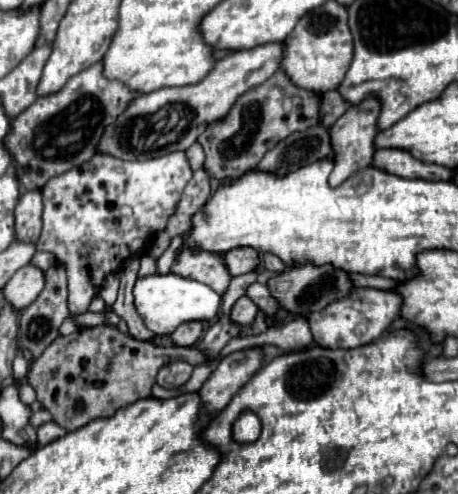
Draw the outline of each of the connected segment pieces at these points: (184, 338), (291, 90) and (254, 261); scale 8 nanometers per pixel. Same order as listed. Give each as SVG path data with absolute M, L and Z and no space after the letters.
M192 320L192 322L180 324L170 338L176 346L194 346L200 336L202 336L202 322Z
M278 70L264 84L244 92L222 120L208 124L206 130L198 136L198 142L202 144L206 154L204 170L208 172L210 178L216 180L240 178L244 172L254 170L258 160L262 160L262 156L280 140L284 140L292 132L302 132L306 128L316 126L318 108L320 108L318 94L294 86L286 78L286 74Z
M234 248L226 252L226 264L232 276L250 272L258 266L258 252L254 248Z

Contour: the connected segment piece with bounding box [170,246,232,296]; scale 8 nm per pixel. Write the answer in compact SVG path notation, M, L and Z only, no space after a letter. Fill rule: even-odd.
M190 246L176 256L170 272L202 282L210 286L214 292L218 292L220 296L226 292L232 278L226 266L212 252L206 252L202 248L190 248Z

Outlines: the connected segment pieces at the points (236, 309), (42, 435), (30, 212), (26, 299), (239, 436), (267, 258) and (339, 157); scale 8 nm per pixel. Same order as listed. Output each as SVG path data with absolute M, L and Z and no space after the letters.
M242 296L242 298L238 298L236 304L232 306L230 320L232 320L234 324L244 324L244 326L246 326L246 324L252 324L252 320L256 318L256 312L258 312L256 304L254 304L250 298Z
M46 422L38 428L38 444L44 446L44 444L50 444L58 438L62 438L66 434L66 430L62 426L58 426L56 422Z
M24 192L14 208L14 234L18 242L36 242L42 230L42 194Z
M32 264L22 266L10 280L8 284L2 288L4 300L8 304L12 304L16 310L24 310L26 306L30 306L38 292L42 292L44 288L44 272Z
M242 412L234 422L234 438L238 442L254 442L260 436L260 428L260 420L254 416L254 412Z
M264 252L262 254L262 264L264 264L266 270L270 270L274 274L278 274L278 272L284 270L284 262L276 254L270 254L270 252Z
M366 98L362 104L350 106L336 120L336 124L328 130L330 132L330 146L332 146L332 152L334 152L334 158L332 158L334 170L330 172L330 178L328 178L328 184L332 188L340 186L354 172L370 166L372 156L374 156L374 138L378 134L378 128L376 128L378 114L380 114L380 102L376 98Z

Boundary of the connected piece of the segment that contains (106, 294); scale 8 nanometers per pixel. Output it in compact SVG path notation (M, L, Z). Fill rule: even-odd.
M114 274L114 276L108 276L108 278L104 280L100 296L104 298L106 306L112 306L112 304L116 302L116 294L118 294L118 284L120 284L120 278L118 278L118 274Z

